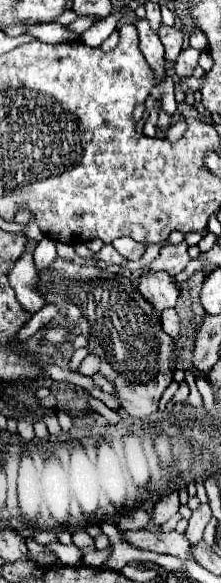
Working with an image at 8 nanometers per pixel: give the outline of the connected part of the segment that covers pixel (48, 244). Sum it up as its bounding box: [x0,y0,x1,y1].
[33,238,57,272]

